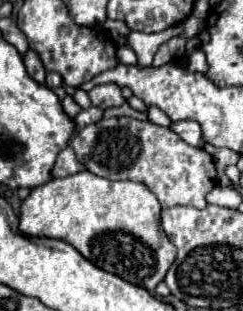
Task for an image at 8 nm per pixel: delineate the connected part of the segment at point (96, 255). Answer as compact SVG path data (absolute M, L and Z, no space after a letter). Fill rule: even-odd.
M82 171L64 179L52 179L46 185L32 189L32 193L22 201L18 219L18 229L22 235L62 239L78 249L88 261L96 263L100 269L120 275L134 285L142 285L148 291L154 291L154 287L164 279L166 271L176 259L176 249L160 227L158 199L154 193L150 193L150 189L146 189L146 185L136 181L110 181L90 171Z

